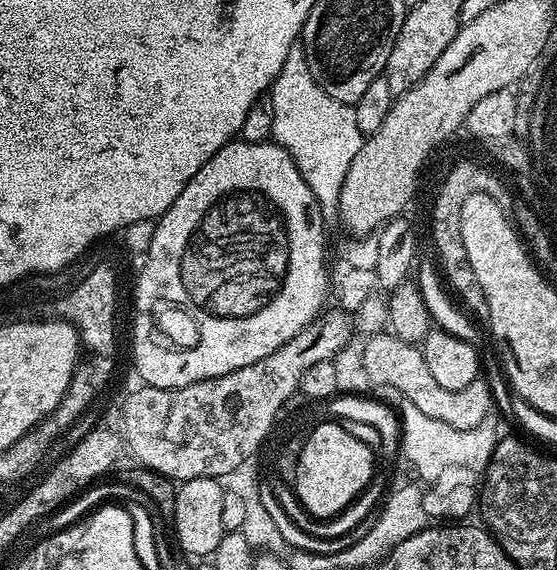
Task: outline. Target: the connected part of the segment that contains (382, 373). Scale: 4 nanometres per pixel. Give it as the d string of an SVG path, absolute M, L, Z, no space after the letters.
M378 333L364 340L365 348L361 351L361 367L373 383L381 387L390 387L408 401L419 413L451 425L451 429L475 429L483 420L490 418L494 410L493 395L484 378L478 377L464 389L443 389L431 372L427 370L427 361L423 361L420 346L403 341L392 333Z

